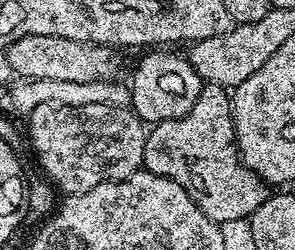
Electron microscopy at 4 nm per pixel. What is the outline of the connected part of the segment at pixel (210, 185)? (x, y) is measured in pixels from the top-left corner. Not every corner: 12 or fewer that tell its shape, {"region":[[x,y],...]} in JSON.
{"region":[[226,87],[147,133],[142,170],[218,224],[269,194],[239,158]]}

